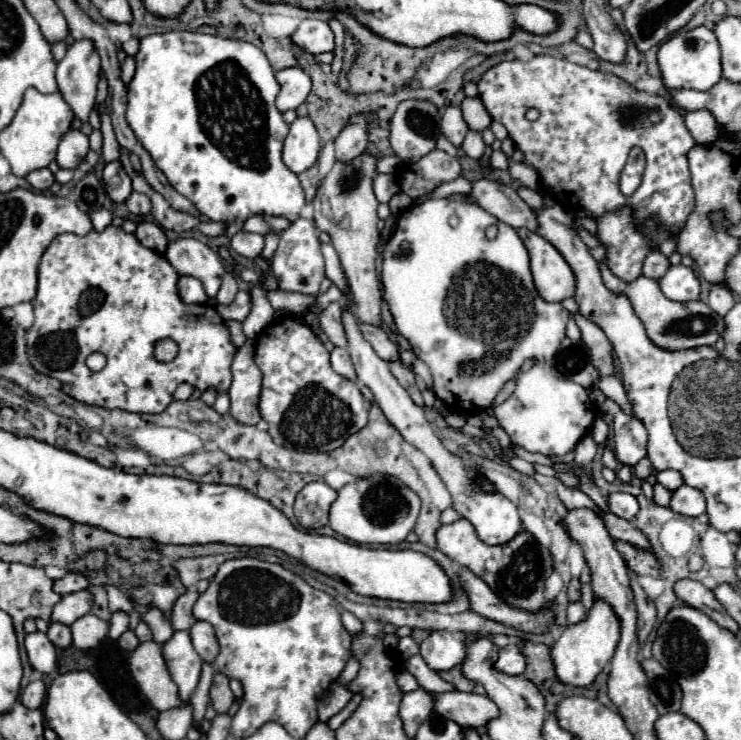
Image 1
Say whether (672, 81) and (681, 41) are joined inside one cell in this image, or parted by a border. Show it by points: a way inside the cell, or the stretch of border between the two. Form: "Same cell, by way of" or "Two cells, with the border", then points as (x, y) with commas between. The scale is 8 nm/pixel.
Same cell, by way of (680, 61)

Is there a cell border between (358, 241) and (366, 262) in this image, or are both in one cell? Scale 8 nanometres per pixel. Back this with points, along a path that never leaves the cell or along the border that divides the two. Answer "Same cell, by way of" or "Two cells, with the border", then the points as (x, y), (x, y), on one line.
Same cell, by way of (362, 252)

